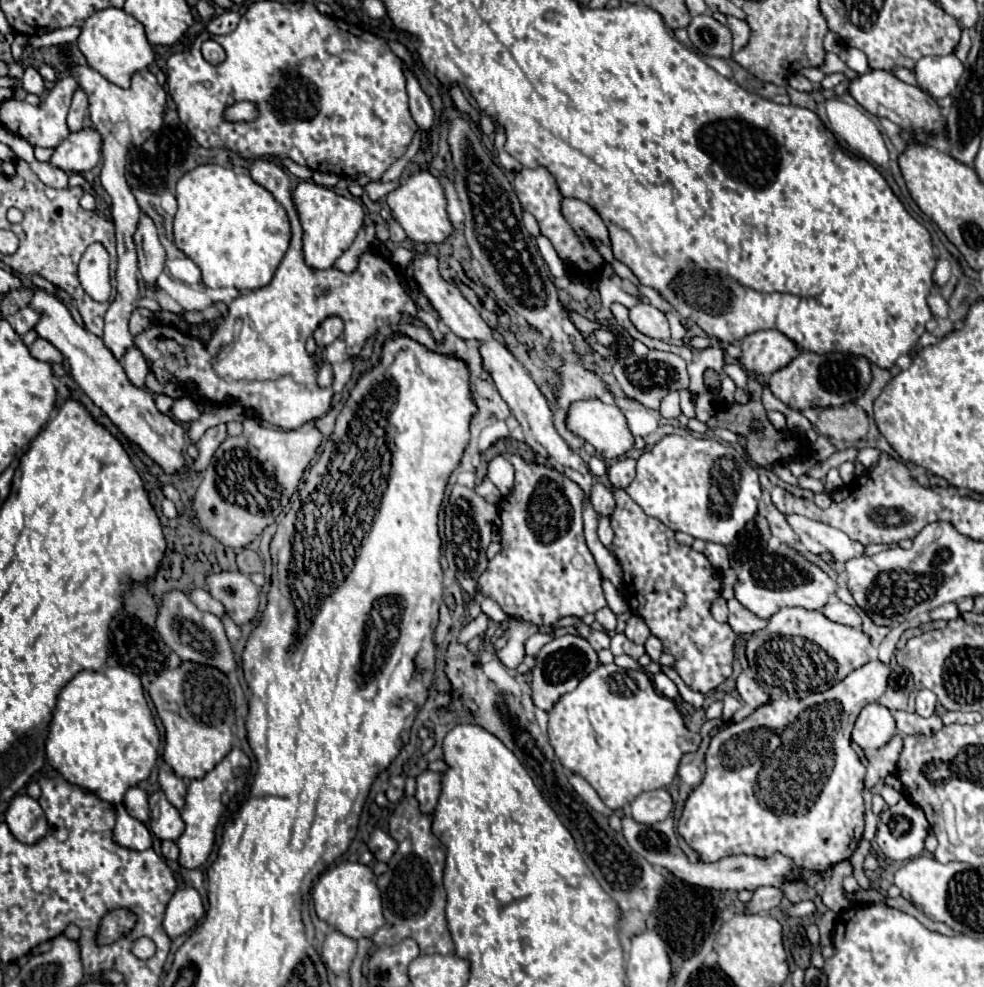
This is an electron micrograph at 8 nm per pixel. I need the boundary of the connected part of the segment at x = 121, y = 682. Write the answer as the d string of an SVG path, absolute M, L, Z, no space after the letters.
M121 667L81 671L61 689L45 739L45 755L71 785L119 805L129 787L149 777L157 749L159 733L137 675Z

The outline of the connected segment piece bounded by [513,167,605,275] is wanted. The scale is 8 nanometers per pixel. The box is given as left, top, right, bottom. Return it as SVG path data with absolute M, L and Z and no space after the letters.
M523 167L517 175L515 175L515 181L513 181L513 187L515 187L515 193L521 201L521 207L531 213L539 227L541 227L541 233L553 243L553 249L557 251L557 255L561 257L561 261L565 263L573 263L577 269L581 269L583 273L601 273L603 265L605 265L605 259L601 257L601 253L597 251L593 239L589 237L581 237L571 225L569 221L565 219L565 215L561 213L561 201L563 201L563 195L557 187L557 181L555 177L551 175L551 171L547 167L535 167L535 169L529 169L529 167Z

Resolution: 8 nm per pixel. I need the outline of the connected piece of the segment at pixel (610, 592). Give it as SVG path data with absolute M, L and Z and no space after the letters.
M603 579L603 591L605 591L605 599L607 599L607 605L609 605L609 609L615 613L615 615L619 615L619 613L623 613L623 611L629 611L629 605L625 603L625 599L617 593L617 589L613 587L613 583L609 581L609 579Z

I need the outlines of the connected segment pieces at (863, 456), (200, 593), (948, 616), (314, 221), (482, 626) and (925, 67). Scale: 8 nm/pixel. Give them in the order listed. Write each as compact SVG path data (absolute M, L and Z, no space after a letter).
M861 449L857 453L855 463L861 463L865 469L873 469L879 463L879 457L881 457L881 451L877 449Z
M197 587L197 589L191 589L189 599L191 599L191 603L193 603L197 609L201 609L201 611L209 611L209 613L213 613L213 615L217 615L217 617L225 615L223 605L221 605L217 599L211 599L211 595L207 595L205 589L199 589L199 587Z
M955 603L944 604L932 610L929 614L931 620L945 620L945 621L955 619L958 616L959 610Z
M301 181L293 193L293 201L299 213L299 221L301 221L301 229L303 229L303 257L305 263L311 269L329 269L333 267L335 259L343 253L343 249L347 249L357 231L363 227L363 217L365 211L363 207L343 195L337 195L331 189L319 187L315 183L309 181Z
M479 613L479 617L471 619L471 621L463 627L463 631L459 633L459 641L461 641L461 643L469 643L473 637L481 635L483 631L487 631L487 623L489 623L489 617L487 617L485 613Z
M951 53L945 57L923 57L915 65L915 77L919 87L935 99L951 95L963 75L961 61Z

